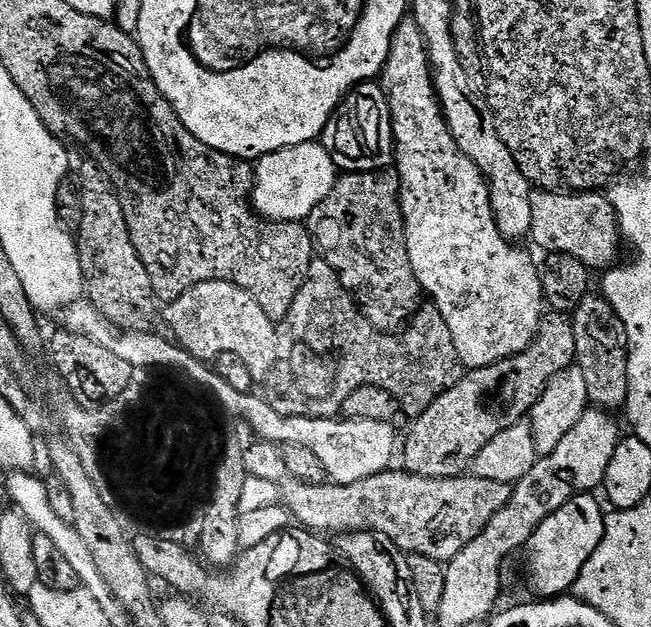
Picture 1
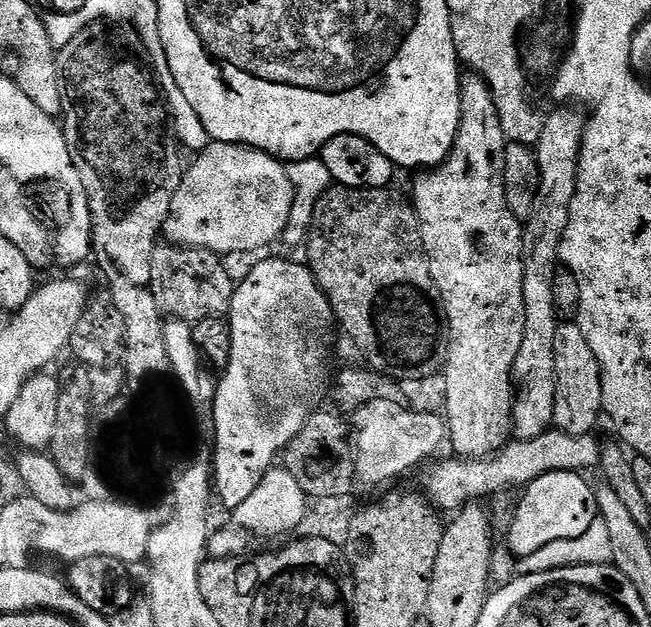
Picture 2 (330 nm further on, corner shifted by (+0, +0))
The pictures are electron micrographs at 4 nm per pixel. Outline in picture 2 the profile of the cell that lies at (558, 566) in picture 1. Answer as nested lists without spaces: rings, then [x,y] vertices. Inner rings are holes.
[[[555,472],[542,474],[533,484],[523,489],[516,505],[516,517],[506,533],[508,548],[513,557],[525,556],[546,542],[558,542],[561,538],[578,538],[586,534],[598,519],[596,494],[579,472]]]

